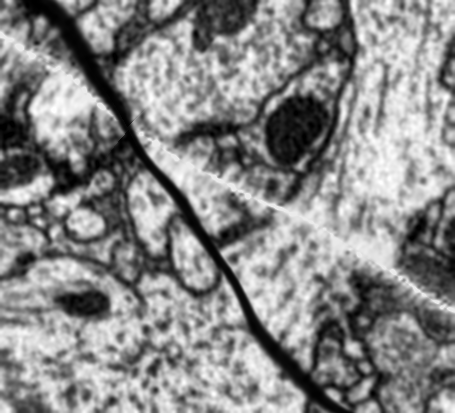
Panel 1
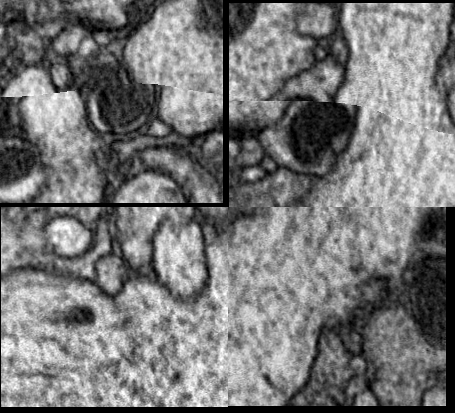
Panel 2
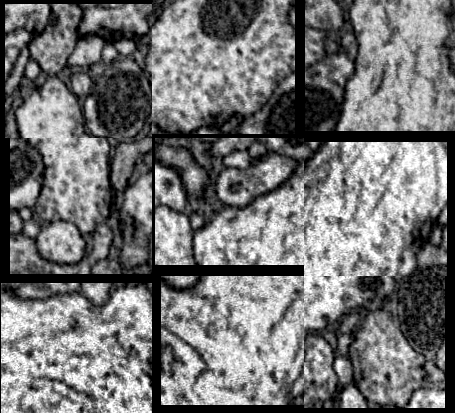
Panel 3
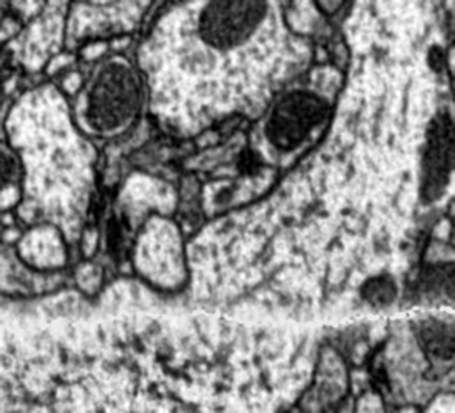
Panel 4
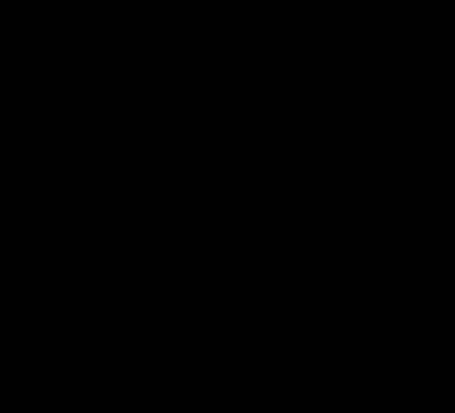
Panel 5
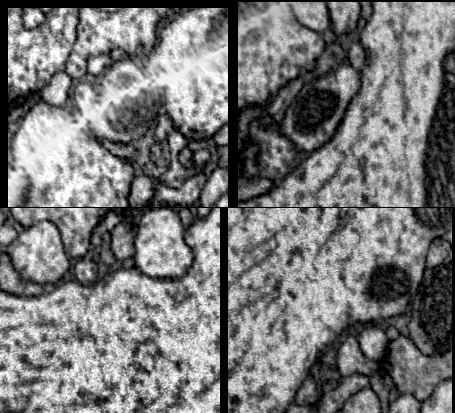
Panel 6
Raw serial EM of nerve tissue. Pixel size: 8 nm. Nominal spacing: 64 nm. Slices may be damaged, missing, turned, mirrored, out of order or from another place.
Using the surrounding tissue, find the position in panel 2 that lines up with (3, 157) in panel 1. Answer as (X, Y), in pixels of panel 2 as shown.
(3, 149)

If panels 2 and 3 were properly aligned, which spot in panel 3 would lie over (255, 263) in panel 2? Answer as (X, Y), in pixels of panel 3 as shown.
(256, 258)

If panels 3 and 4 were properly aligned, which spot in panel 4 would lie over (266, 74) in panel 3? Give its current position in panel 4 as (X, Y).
(268, 78)

